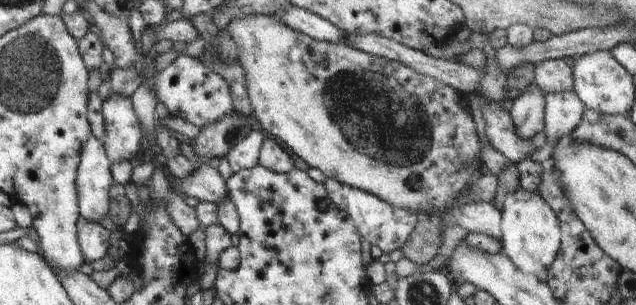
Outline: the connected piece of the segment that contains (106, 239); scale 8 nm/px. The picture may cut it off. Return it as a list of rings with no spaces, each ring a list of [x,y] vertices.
[[[79,216],[76,221],[77,243],[79,244],[81,253],[87,262],[97,261],[99,256],[106,255],[111,245],[111,232],[100,223],[88,221],[84,217]]]

